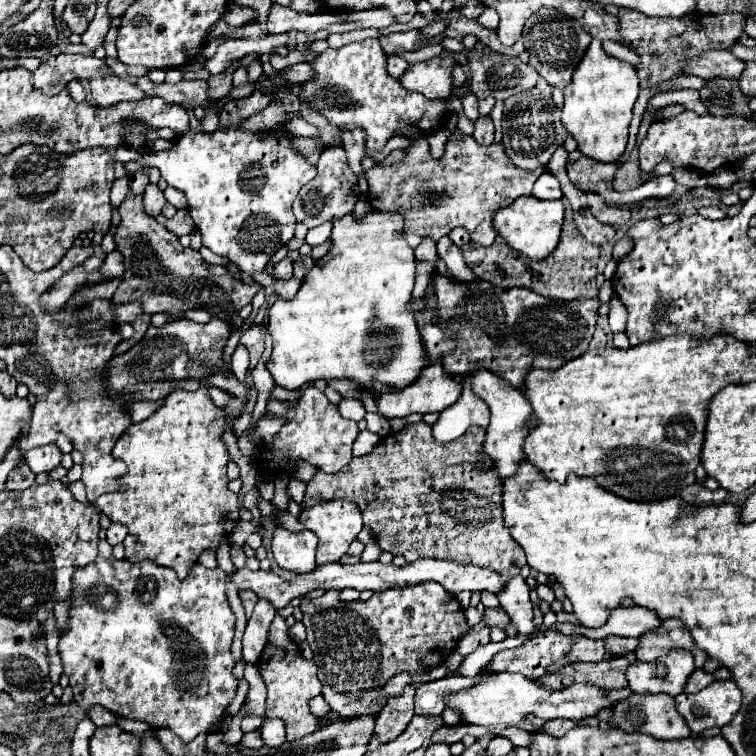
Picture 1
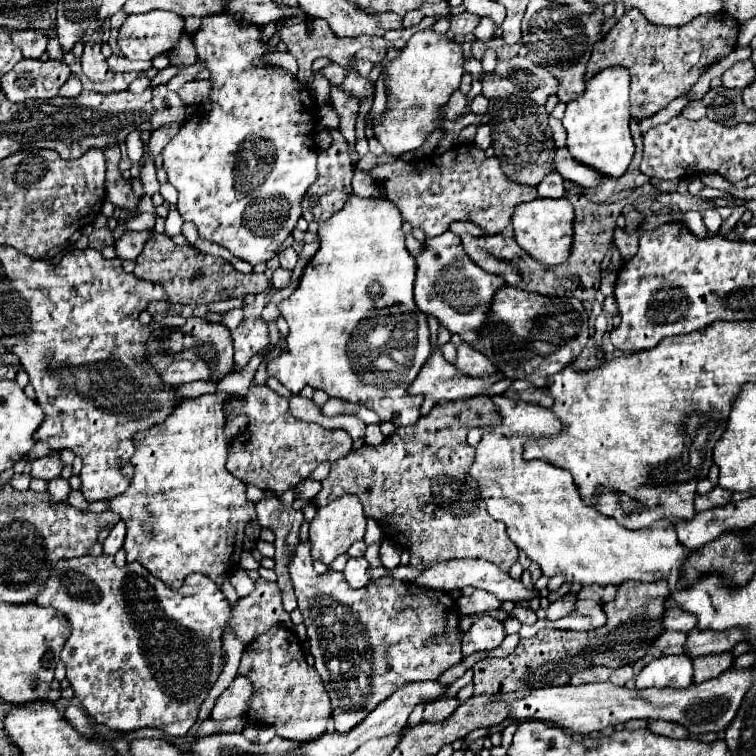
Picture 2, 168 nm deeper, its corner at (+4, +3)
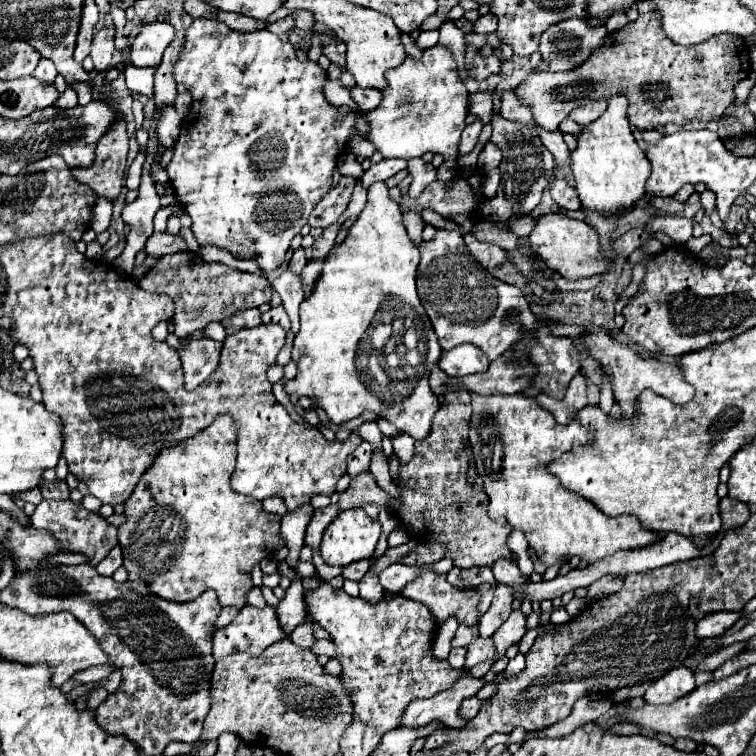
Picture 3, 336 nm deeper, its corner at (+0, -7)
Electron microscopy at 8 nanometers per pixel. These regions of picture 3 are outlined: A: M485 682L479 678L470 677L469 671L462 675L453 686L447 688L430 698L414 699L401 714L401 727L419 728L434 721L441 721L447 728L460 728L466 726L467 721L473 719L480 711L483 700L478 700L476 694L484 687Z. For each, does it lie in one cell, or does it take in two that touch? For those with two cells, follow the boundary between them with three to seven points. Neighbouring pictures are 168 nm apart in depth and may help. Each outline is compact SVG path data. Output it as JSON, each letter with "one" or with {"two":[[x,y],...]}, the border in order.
{"A":{"two":[[475,696],[466,697],[459,704],[457,713],[467,720]]}}

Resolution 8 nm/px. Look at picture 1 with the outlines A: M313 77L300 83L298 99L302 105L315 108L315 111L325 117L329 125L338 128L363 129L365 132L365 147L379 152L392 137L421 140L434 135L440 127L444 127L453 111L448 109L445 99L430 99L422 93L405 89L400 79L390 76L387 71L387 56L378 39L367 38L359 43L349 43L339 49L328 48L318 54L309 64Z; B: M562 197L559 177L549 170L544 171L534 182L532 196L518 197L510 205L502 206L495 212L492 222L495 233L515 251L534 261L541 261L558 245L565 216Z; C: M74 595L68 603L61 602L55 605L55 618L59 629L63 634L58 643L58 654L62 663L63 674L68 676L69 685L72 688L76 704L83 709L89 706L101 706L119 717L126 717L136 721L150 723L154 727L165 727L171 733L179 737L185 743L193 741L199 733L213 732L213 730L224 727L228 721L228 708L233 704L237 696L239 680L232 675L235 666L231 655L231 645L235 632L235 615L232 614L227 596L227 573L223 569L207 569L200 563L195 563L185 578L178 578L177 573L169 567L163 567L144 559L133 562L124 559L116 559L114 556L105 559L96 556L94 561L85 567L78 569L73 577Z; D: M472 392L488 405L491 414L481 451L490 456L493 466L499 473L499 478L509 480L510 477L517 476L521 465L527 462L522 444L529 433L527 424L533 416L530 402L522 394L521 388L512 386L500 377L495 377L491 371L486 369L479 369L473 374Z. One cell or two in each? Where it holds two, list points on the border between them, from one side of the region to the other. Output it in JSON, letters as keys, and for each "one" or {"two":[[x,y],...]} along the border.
{"A":"one","B":{"two":[[532,196],[542,199],[560,200]]},"C":"one","D":"one"}

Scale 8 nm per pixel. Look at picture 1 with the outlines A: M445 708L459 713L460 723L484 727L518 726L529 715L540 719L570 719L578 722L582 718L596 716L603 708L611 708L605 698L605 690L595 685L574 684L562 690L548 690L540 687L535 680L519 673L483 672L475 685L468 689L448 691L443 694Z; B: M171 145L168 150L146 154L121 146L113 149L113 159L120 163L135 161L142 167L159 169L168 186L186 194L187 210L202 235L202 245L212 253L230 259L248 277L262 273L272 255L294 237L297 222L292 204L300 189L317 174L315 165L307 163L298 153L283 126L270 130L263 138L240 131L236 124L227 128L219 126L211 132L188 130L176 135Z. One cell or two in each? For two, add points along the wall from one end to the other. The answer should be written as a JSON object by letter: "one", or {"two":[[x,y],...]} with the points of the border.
{"A":"one","B":"one"}

